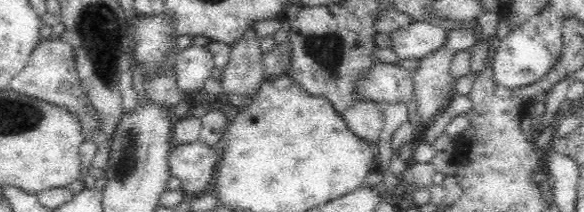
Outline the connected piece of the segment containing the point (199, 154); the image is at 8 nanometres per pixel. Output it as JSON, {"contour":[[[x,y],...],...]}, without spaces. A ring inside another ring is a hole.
{"contour":[[[199,141],[175,146],[169,160],[171,176],[180,180],[185,192],[195,196],[214,176],[219,153],[220,147],[210,147]]]}

